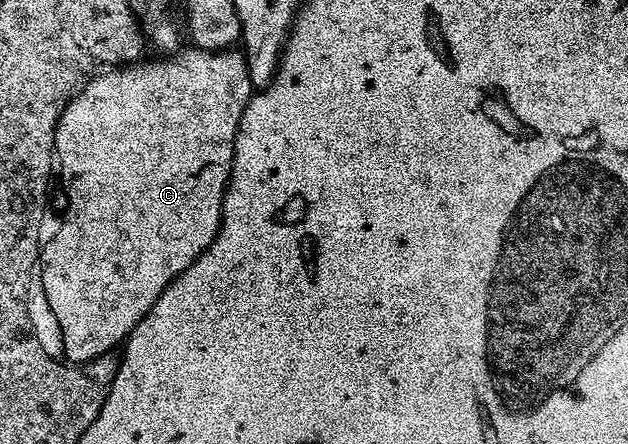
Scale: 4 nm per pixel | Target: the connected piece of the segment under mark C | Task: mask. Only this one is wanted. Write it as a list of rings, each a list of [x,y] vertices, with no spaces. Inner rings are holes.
[[[186,45],[165,57],[158,58],[162,59],[154,59],[151,63],[142,61],[122,65],[119,66],[119,71],[95,74],[62,110],[64,121],[58,124],[54,134],[56,163],[59,169],[62,169],[62,183],[66,186],[66,199],[70,204],[66,207],[66,216],[63,217],[58,232],[53,239],[47,243],[45,240],[41,246],[40,275],[46,301],[62,333],[64,351],[70,358],[67,360],[76,365],[90,362],[100,355],[111,354],[117,343],[118,346],[125,344],[132,329],[136,329],[136,325],[140,325],[140,321],[149,313],[152,305],[156,305],[160,293],[164,293],[164,289],[177,275],[184,273],[188,265],[195,263],[206,252],[208,245],[212,245],[216,233],[222,227],[222,202],[230,180],[230,170],[234,164],[236,133],[240,117],[252,94],[247,56],[238,49],[203,51],[193,45]]]

